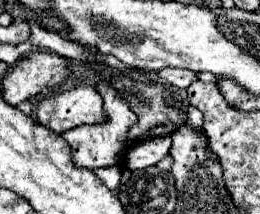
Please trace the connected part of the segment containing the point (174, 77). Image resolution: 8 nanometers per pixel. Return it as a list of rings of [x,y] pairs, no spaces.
[[[164,68],[158,72],[158,76],[170,84],[170,86],[176,86],[176,88],[188,88],[188,84],[196,82],[198,76],[196,72],[190,72],[190,70],[180,70],[180,68]]]

